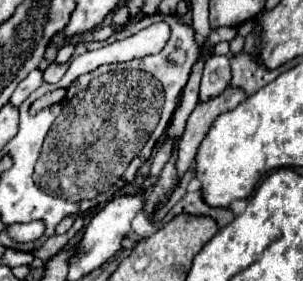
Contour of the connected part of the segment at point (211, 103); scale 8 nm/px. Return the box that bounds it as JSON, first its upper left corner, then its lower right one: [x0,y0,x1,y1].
[177,88,247,176]

